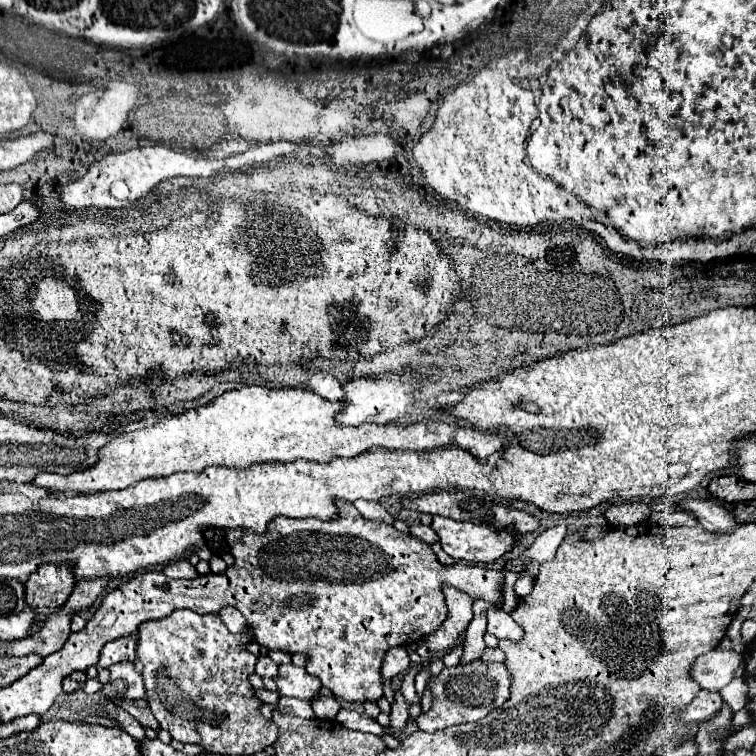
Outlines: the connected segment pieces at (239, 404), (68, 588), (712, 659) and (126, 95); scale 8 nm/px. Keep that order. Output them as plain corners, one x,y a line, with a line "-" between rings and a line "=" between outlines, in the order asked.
244,386
230,390
216,398
208,406
200,406
184,412
178,418
158,420
154,426
136,428
110,440
98,452
98,462
84,472
62,474
38,474
34,484
50,488
54,492
78,492
96,494
106,490
124,490
146,478
162,478
174,472
202,472
208,466
250,468
250,464
272,460
314,460
324,462
334,456
352,458
370,448
386,450
432,450
440,446
460,446
474,456
486,460
490,454
504,448
506,436
496,432
480,432
478,428
446,424
446,422
416,422
416,424
360,424
346,426
336,422
336,414
342,412
344,402
330,402
316,392
302,388
266,390
260,386
=
68,562
40,564
26,580
26,602
30,608
62,608
72,594
76,578
=
722,640
714,650
698,656
690,668
690,678
704,690
722,690
734,670
742,664
742,656
730,650
730,640
=
112,82
106,88
100,88
92,94
82,96
76,102
76,114
74,114
72,122
84,140
106,140
126,128
126,120
128,120
128,114
132,112
132,108
134,108
134,84

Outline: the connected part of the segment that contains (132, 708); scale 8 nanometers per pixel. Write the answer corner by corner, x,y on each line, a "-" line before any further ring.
110,698
112,704
116,704
118,708
124,708
128,714
132,714
142,726
150,726
152,730
160,730
160,724
154,720
146,700
116,700
116,698

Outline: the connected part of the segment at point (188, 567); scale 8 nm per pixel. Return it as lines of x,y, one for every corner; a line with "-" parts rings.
174,560
164,566
164,574
168,578
194,578
198,576
196,568
188,560

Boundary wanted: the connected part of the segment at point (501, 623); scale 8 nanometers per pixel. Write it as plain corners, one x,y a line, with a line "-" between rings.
488,610
488,632
494,634
496,638
506,638
506,640
520,640
522,638
522,628
512,620
510,614
504,610

